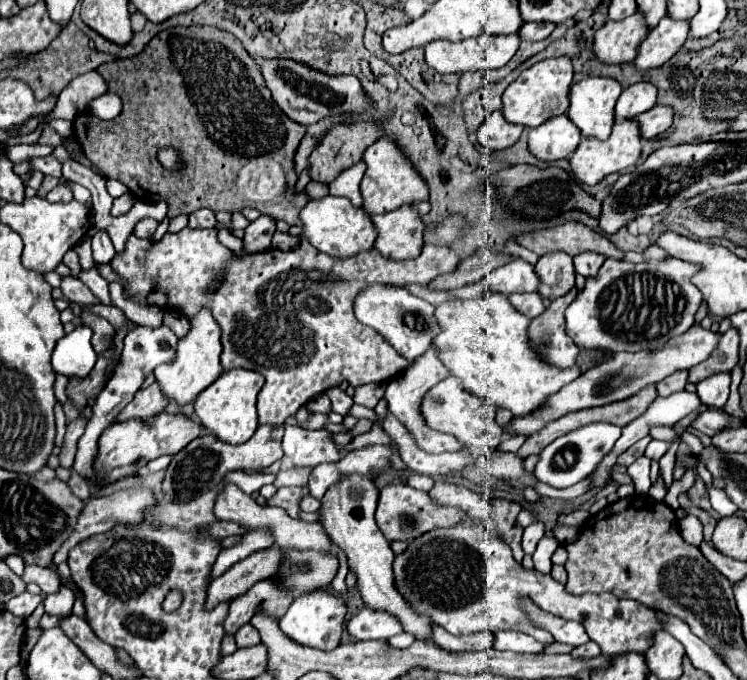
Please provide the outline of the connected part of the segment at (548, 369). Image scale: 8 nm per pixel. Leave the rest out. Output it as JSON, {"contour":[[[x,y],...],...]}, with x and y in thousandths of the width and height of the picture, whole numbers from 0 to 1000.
{"contour":[[[652,432],[644,441],[604,441],[585,450],[582,468],[590,491],[580,506],[601,550],[614,556],[628,579],[652,588],[660,600],[684,603],[687,612],[700,612],[727,597],[738,579],[778,550],[775,538],[751,544],[719,524],[705,494],[711,468],[681,450],[679,435]]]}

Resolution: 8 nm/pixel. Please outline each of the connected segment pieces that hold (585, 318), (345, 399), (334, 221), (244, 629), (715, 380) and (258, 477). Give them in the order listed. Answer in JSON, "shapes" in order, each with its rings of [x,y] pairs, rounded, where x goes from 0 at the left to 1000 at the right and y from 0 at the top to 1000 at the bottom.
{"shapes":[[[[813,379],[802,394],[799,409],[788,409],[783,426],[767,441],[759,453],[759,491],[775,512],[783,515],[807,515],[807,518],[855,518],[855,515],[874,515],[877,509],[888,509],[896,497],[914,491],[928,474],[930,459],[938,447],[938,429],[925,415],[928,403],[936,394],[922,385],[912,385],[906,379],[893,379],[885,388],[845,388],[839,382],[821,382]]],[[[446,571],[446,574],[440,574],[440,576],[438,576],[438,582],[443,585],[446,606],[456,609],[459,615],[462,615],[462,612],[467,612],[467,603],[470,603],[470,597],[473,597],[473,588],[470,588],[470,585],[456,574],[456,571]]],[[[435,288],[430,294],[414,294],[414,300],[403,309],[406,338],[411,353],[432,374],[443,379],[470,379],[486,368],[499,365],[505,353],[505,338],[486,306],[475,306],[465,291]]],[[[328,918],[328,921],[323,921],[323,924],[317,926],[317,932],[315,932],[315,947],[317,947],[317,953],[344,950],[347,944],[349,944],[349,938],[347,938],[344,926],[341,926],[336,918]]],[[[954,550],[952,556],[941,559],[933,565],[933,579],[941,594],[952,600],[965,600],[976,582],[976,565],[979,553],[976,550]]],[[[307,694],[299,709],[317,709],[317,715],[320,715],[325,724],[339,726],[339,724],[344,724],[349,715],[365,712],[368,703],[371,703],[371,697],[325,697],[325,694]]]]}

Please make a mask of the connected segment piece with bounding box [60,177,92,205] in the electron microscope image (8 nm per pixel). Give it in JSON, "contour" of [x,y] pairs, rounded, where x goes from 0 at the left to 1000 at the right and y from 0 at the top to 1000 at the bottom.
{"contour":[[[86,260],[80,262],[80,269],[91,269],[98,284],[99,293],[103,296],[108,297],[110,300],[123,300],[122,284],[114,275],[98,268],[92,268]]]}

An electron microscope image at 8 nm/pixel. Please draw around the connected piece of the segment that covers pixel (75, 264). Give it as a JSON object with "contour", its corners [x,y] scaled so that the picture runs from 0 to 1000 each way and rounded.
{"contour":[[[92,368],[92,374],[87,374],[84,379],[84,388],[95,397],[95,406],[103,406],[108,400],[108,391],[106,391],[106,376],[100,368]]]}

